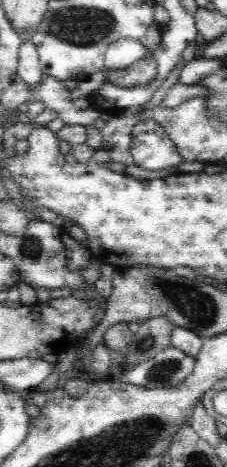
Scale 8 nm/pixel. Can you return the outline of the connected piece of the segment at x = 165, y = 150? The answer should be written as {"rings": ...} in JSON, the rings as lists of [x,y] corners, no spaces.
{"rings":[[[153,119],[138,122],[132,129],[130,152],[133,165],[158,171],[182,165],[182,156],[162,126]]]}

